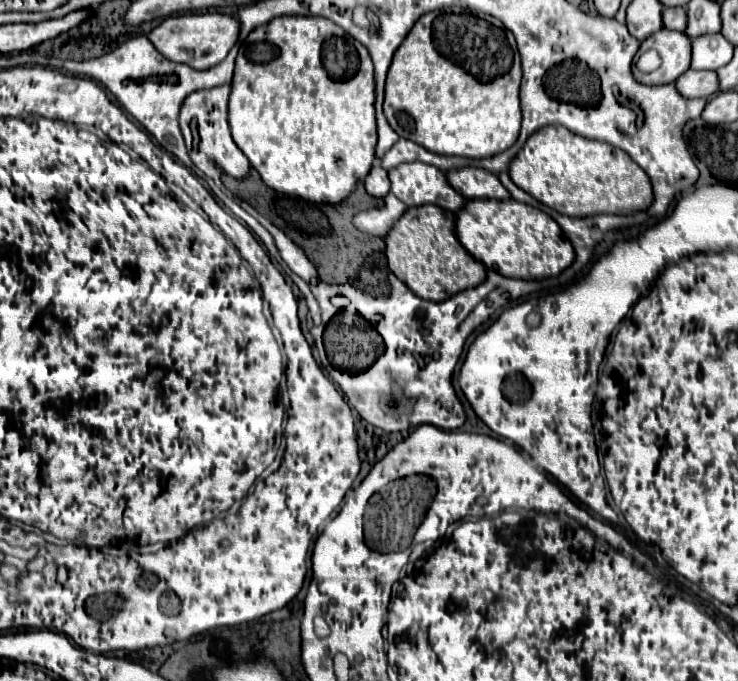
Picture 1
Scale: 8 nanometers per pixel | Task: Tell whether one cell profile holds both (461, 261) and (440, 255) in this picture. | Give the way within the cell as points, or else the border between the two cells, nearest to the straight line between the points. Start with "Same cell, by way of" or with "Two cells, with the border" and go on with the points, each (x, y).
Same cell, by way of (460, 255)

